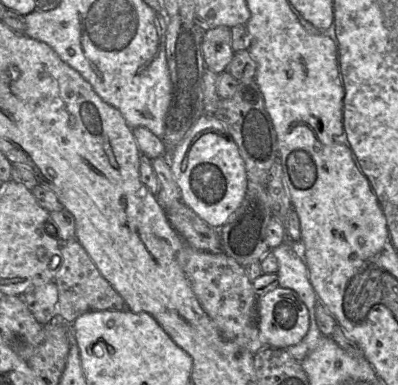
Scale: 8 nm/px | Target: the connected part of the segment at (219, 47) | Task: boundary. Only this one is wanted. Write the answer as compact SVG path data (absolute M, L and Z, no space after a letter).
M218 26L204 32L202 53L205 68L216 74L227 71L234 55L231 40L231 28L227 26Z

